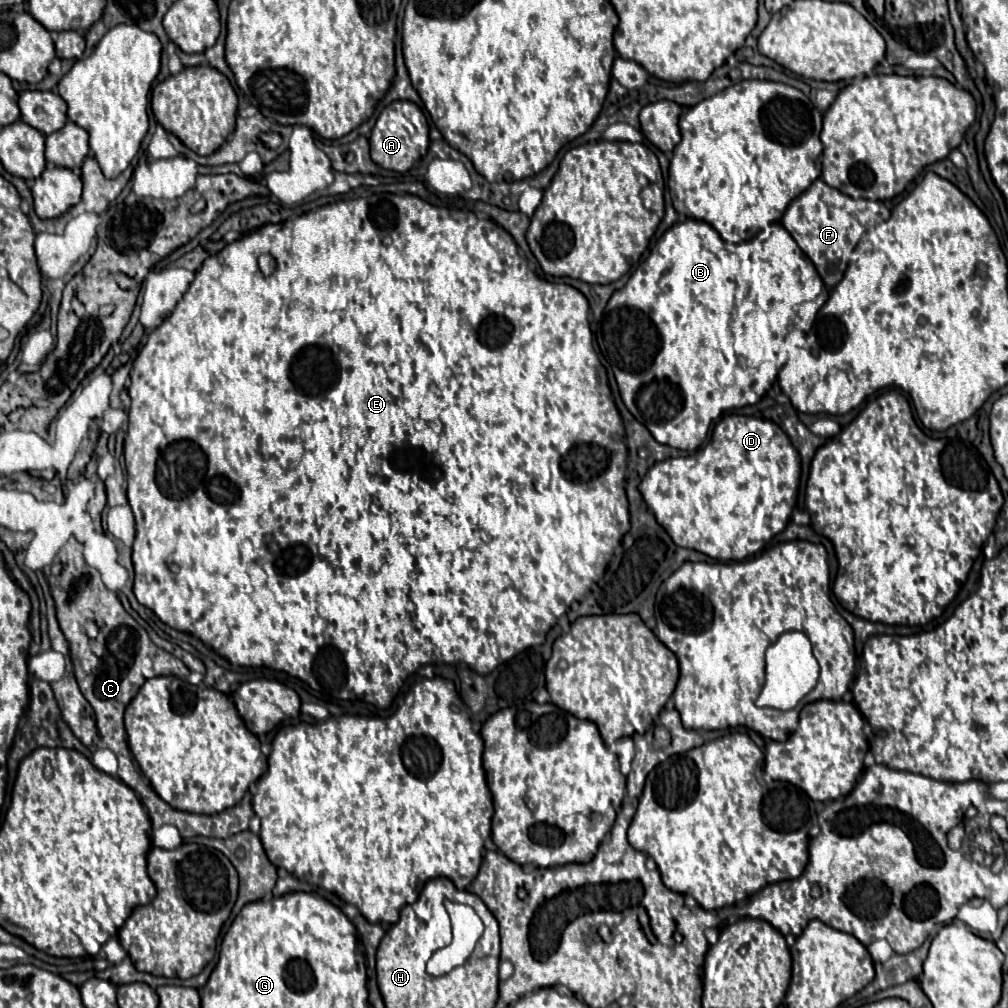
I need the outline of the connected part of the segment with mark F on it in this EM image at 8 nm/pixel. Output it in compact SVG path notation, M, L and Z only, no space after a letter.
M818 178L806 192L802 192L786 208L782 224L792 234L792 238L798 242L798 246L808 254L808 258L814 262L824 284L828 288L834 288L842 280L842 276L848 268L850 254L854 252L862 234L876 228L876 224L890 220L894 208L896 206L889 209L881 201L854 200L854 198L842 194L840 190L830 188L828 184L824 184L824 180Z

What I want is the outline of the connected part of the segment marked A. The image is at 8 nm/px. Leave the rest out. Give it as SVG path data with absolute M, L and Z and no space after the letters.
M396 100L380 112L380 116L372 128L369 144L371 158L378 166L382 166L386 170L394 170L394 172L408 172L428 152L430 135L426 117L414 102Z

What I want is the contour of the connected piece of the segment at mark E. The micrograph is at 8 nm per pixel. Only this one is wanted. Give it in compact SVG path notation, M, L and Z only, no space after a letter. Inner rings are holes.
M384 194L382 198L368 202L366 198L358 200L340 200L328 206L322 206L314 212L302 214L294 220L286 220L280 224L264 224L248 236L226 244L216 256L204 260L202 270L198 268L194 282L182 296L180 304L176 304L174 312L150 332L144 348L134 360L130 372L130 424L126 434L124 458L128 470L128 504L132 506L136 523L134 546L132 546L132 564L134 564L134 594L138 602L168 624L174 630L188 632L202 642L208 642L220 656L228 658L234 666L266 666L272 670L286 672L290 676L300 678L312 690L330 694L334 698L350 700L352 694L370 702L378 708L390 706L396 692L408 674L426 664L458 664L464 662L472 670L480 674L492 672L504 660L538 646L544 642L548 630L556 624L556 620L568 612L570 604L580 598L580 588L586 590L586 584L592 586L598 582L602 572L606 570L614 548L620 544L622 536L630 528L630 512L628 500L624 492L624 474L626 474L626 444L624 444L624 424L618 414L618 408L612 400L612 392L608 386L608 376L604 366L600 364L594 348L592 348L592 332L588 324L588 300L586 296L568 286L568 284L550 284L538 278L526 264L524 258L518 256L518 246L514 238L496 222L479 218L474 213L450 208L436 208L424 202L418 196L404 194ZM272 254L276 260L276 270L270 276L264 276L258 268L258 256Z

